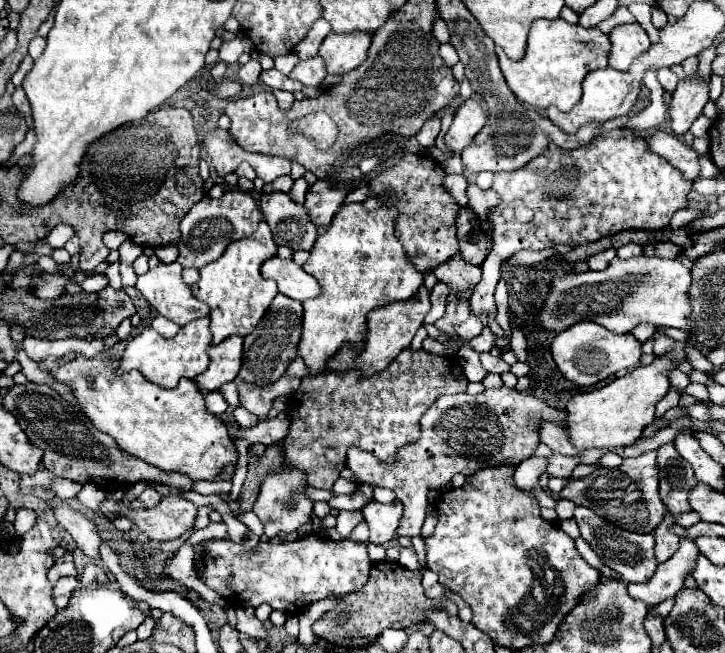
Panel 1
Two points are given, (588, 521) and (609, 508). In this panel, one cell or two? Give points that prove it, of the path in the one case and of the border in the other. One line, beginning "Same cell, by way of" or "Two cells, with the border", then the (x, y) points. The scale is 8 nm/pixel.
Two cells, with the border (576, 505), (592, 509), (609, 523), (614, 523), (617, 527), (622, 527), (627, 531), (653, 534)

